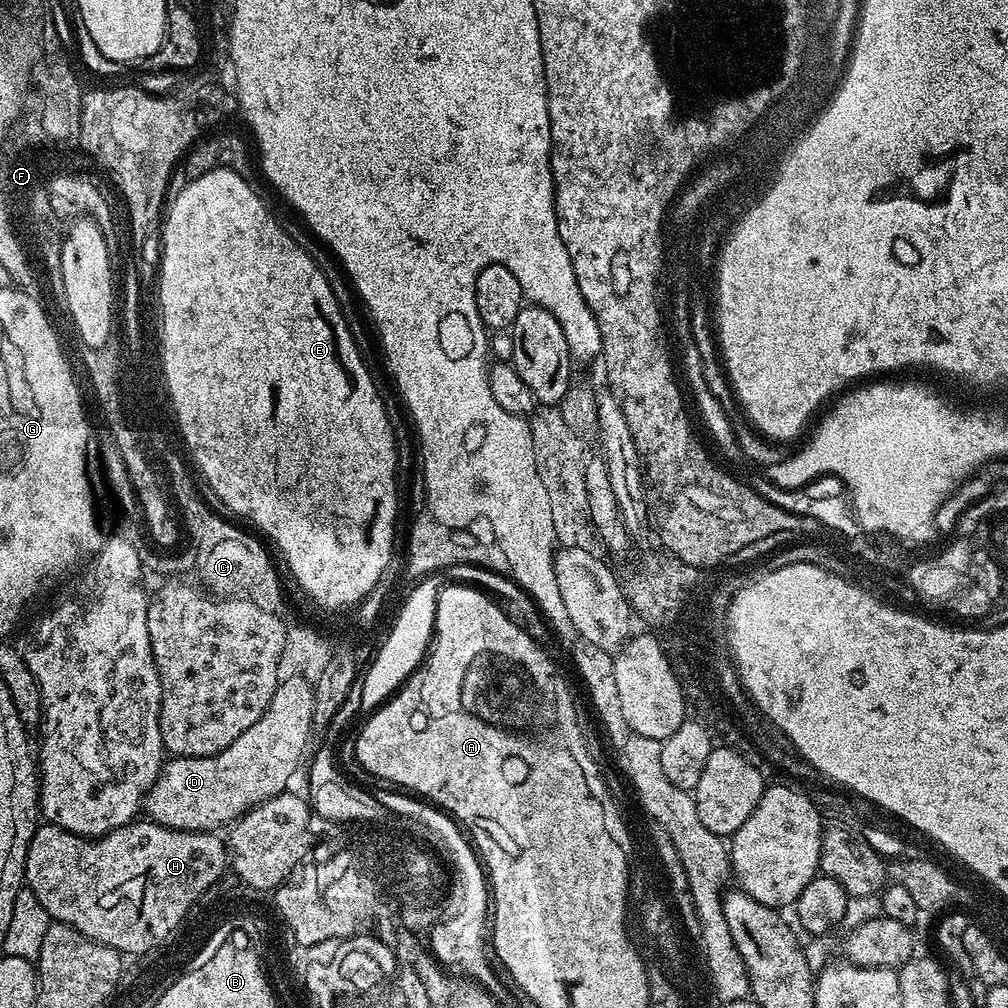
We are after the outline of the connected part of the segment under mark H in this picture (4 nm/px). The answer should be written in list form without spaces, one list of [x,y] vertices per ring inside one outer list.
[[[148,818],[122,826],[99,838],[85,838],[67,832],[56,824],[44,822],[36,833],[26,854],[24,863],[24,883],[42,902],[53,921],[80,925],[88,935],[110,944],[120,945],[128,951],[143,950],[155,944],[180,920],[180,912],[188,908],[188,900],[200,893],[205,885],[226,872],[230,864],[230,853],[223,839],[211,832],[179,832],[164,828]]]

